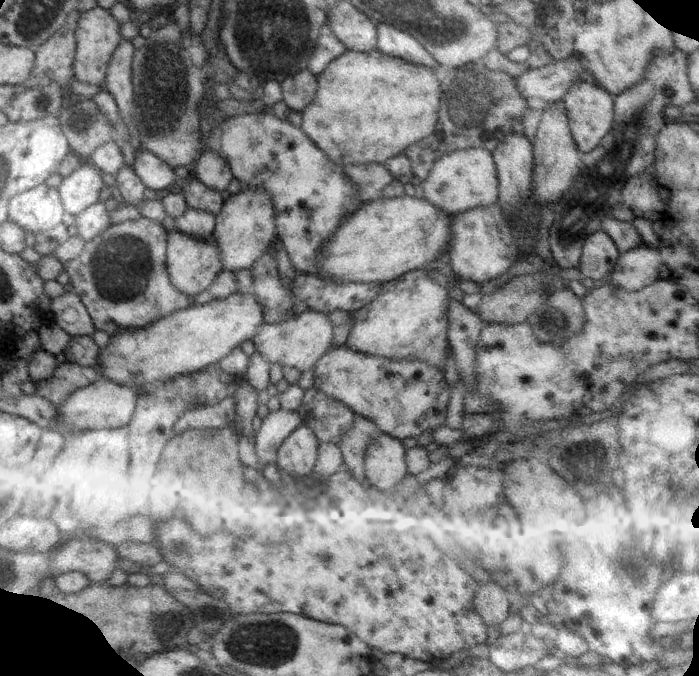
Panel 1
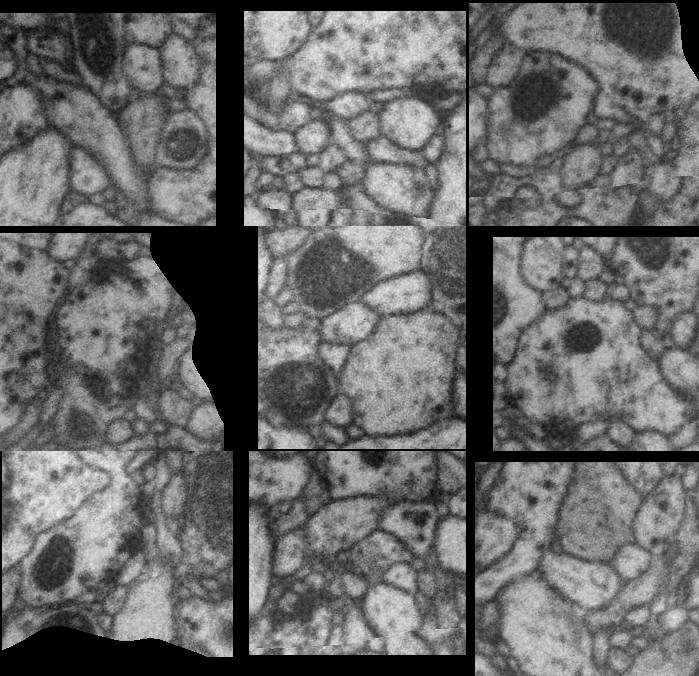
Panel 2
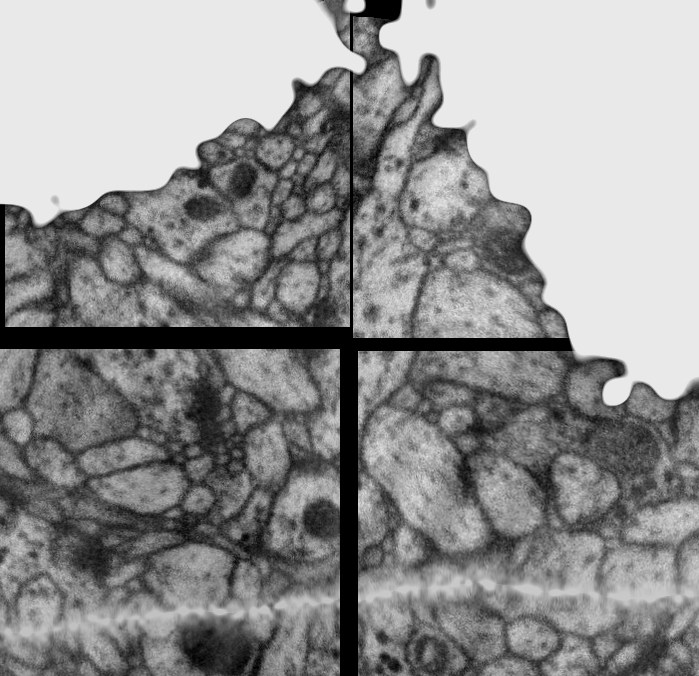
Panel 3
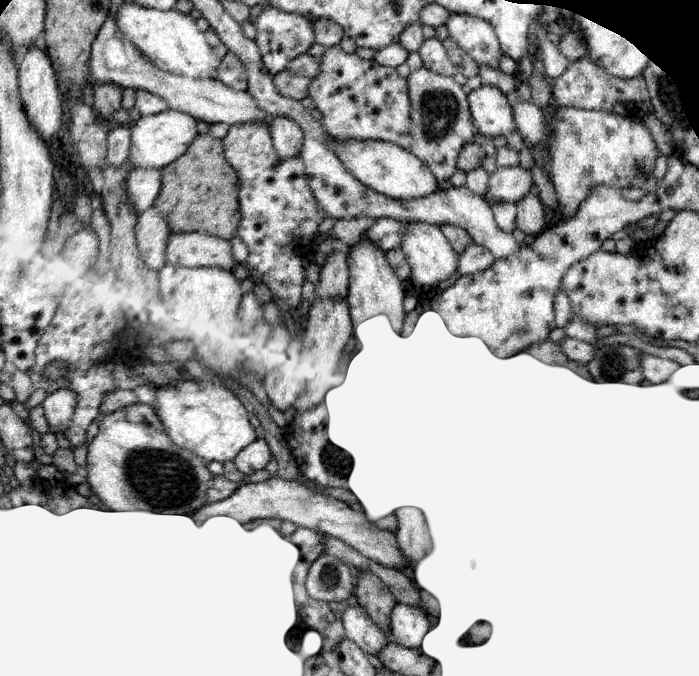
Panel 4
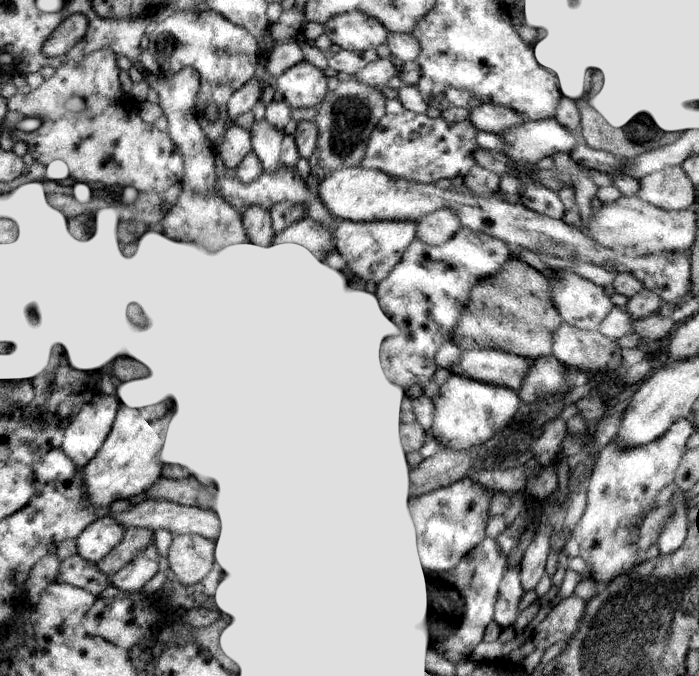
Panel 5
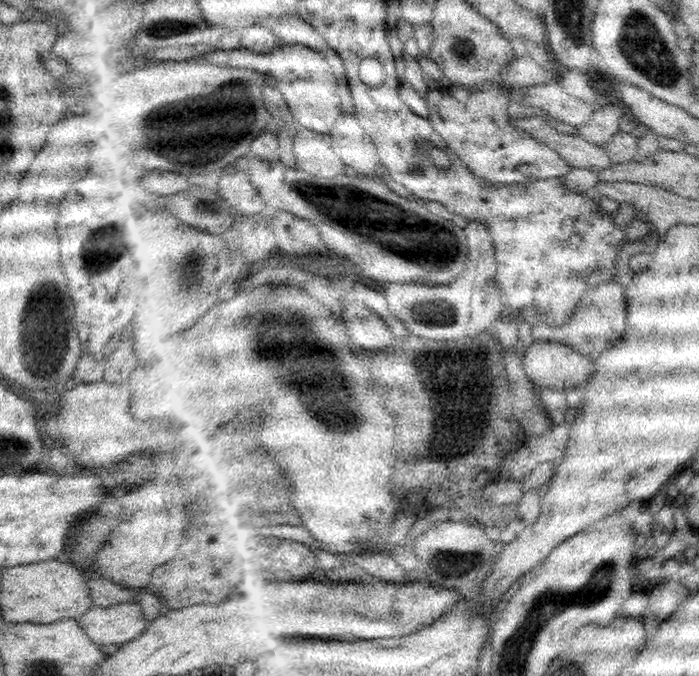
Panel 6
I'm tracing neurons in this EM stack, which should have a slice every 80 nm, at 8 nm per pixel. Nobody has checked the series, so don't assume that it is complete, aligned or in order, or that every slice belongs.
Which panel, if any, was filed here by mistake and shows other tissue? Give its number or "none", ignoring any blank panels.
6

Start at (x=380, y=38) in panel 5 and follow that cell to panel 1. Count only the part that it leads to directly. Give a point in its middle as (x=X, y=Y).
(x=41, y=207)

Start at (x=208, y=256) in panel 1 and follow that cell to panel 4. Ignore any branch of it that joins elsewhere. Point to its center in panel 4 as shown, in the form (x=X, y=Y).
(x=389, y=170)

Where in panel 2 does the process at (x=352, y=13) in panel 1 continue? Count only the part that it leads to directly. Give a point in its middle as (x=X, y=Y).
(x=349, y=324)

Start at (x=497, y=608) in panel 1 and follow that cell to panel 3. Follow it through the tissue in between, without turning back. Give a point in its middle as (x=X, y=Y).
(x=109, y=660)

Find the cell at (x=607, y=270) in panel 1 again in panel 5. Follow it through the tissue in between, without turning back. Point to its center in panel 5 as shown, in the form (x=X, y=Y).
(x=95, y=541)

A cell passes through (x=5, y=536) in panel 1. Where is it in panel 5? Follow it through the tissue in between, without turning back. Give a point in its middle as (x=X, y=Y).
(x=671, y=189)

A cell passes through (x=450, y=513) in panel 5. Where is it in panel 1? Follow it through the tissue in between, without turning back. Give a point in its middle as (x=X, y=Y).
(x=386, y=456)

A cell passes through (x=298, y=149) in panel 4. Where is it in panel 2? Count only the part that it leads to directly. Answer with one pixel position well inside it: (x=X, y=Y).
(x=493, y=534)

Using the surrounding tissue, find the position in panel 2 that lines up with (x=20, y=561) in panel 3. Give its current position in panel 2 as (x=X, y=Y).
(x=73, y=478)

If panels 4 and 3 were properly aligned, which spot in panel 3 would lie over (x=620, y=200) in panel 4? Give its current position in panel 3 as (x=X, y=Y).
(x=404, y=118)

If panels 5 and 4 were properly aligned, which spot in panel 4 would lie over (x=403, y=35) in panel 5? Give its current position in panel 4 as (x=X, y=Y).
(x=433, y=1)

